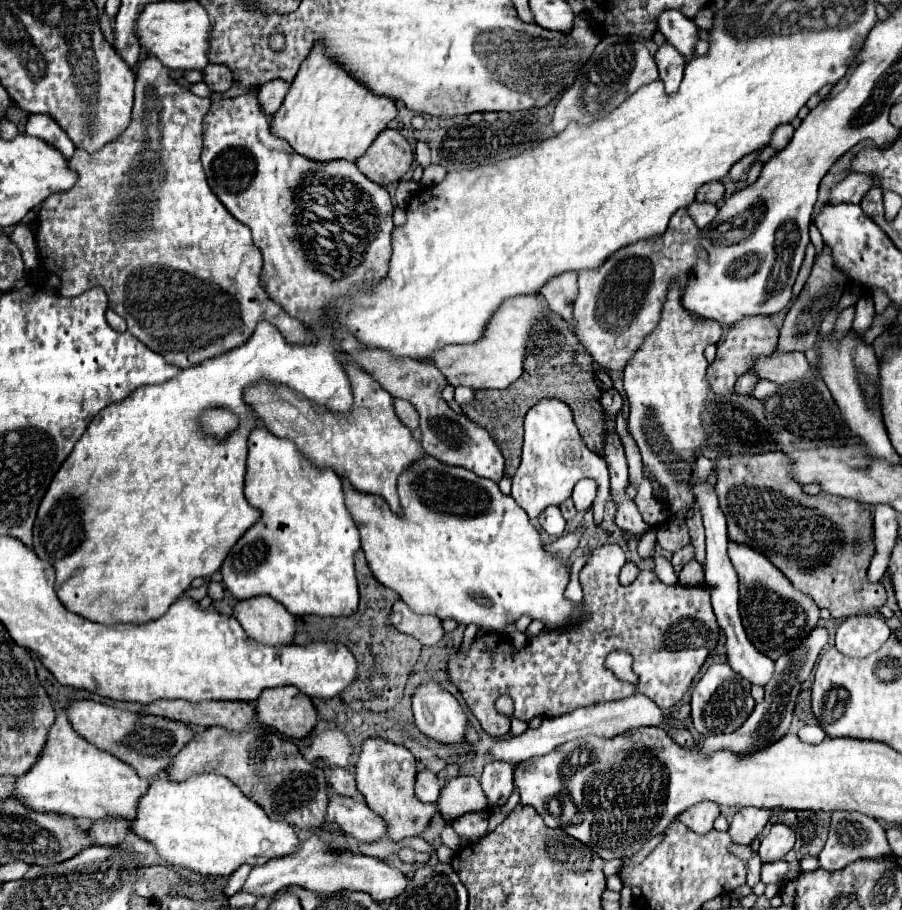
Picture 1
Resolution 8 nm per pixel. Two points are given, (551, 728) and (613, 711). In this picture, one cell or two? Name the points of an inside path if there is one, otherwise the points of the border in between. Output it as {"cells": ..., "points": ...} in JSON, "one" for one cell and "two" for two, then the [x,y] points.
{"cells":"one","points":[[582,721]]}

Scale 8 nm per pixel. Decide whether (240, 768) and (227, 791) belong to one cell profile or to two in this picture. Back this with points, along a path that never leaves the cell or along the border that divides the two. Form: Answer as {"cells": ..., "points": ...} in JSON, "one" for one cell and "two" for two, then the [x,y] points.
{"cells":"two","points":[[174,781],[182,782],[193,774],[220,774],[233,782],[235,786],[238,786],[247,798],[259,804],[274,820]]}

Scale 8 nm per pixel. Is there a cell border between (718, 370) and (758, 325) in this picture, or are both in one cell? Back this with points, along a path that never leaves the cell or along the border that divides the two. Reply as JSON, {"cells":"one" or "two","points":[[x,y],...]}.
{"cells":"one","points":[[723,368],[739,337]]}

